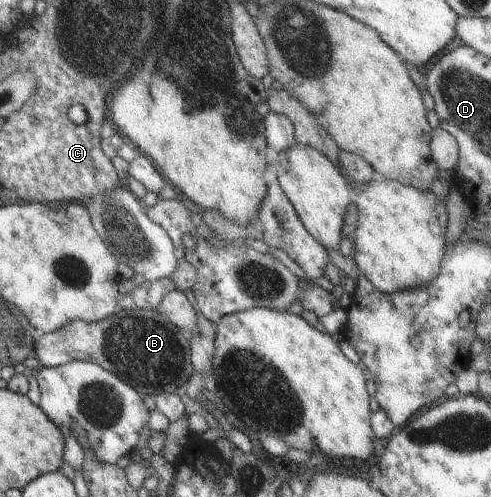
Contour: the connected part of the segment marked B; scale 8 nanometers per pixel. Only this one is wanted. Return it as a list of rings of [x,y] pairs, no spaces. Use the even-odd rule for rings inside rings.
[[[136,307],[119,310],[101,321],[86,322],[76,319],[58,330],[45,333],[36,341],[35,356],[39,357],[42,367],[57,367],[69,361],[88,361],[125,382],[132,390],[141,395],[157,395],[160,393],[176,393],[181,385],[188,382],[194,371],[190,358],[190,331],[174,326],[165,313],[159,313],[150,307]]]

